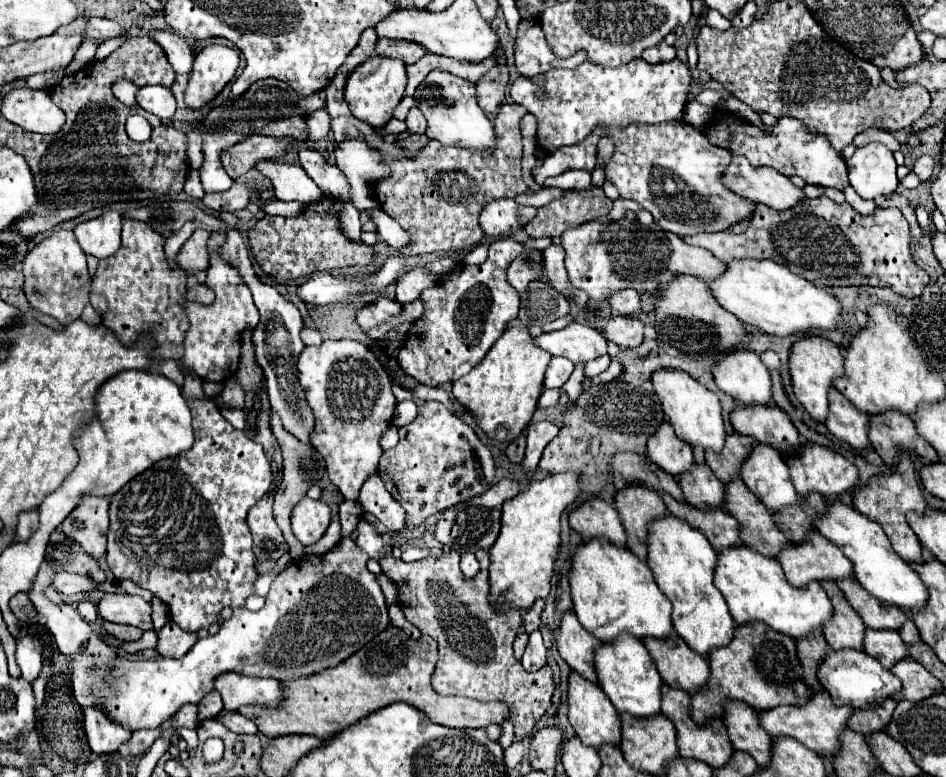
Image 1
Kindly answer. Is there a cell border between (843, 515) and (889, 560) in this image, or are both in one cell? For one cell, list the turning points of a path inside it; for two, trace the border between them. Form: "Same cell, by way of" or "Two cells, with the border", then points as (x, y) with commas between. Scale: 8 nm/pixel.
Same cell, by way of (887, 561)

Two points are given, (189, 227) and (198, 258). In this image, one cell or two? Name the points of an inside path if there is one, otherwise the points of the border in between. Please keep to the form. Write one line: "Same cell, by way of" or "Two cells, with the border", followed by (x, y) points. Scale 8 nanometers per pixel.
Two cells, with the border (175, 263), (177, 253), (179, 253), (179, 251), (183, 248), (183, 245), (187, 242), (187, 239), (189, 239), (189, 237), (196, 231), (196, 229)

